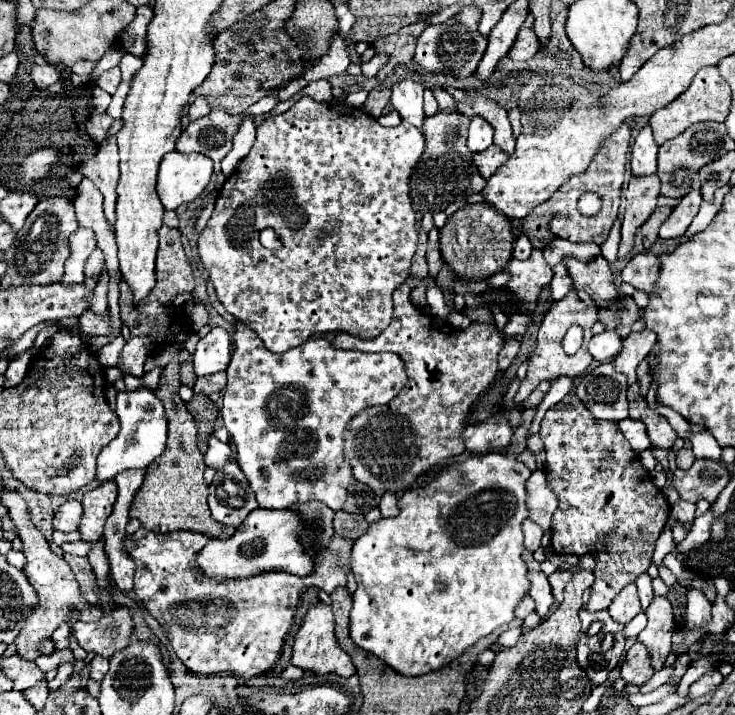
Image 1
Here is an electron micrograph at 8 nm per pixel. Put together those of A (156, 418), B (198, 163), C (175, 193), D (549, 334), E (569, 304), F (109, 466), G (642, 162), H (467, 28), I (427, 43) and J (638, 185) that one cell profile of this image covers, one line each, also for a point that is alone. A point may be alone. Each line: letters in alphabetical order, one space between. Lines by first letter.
A F
B C
D E
G
H I
J

